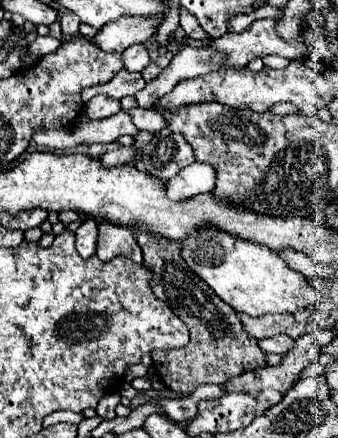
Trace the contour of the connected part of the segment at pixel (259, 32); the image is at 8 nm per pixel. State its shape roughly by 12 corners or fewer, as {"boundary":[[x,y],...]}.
{"boundary":[[277,18],[255,20],[243,32],[227,32],[211,48],[225,52],[225,68],[279,54],[307,58],[305,30],[293,40],[277,34]]}

